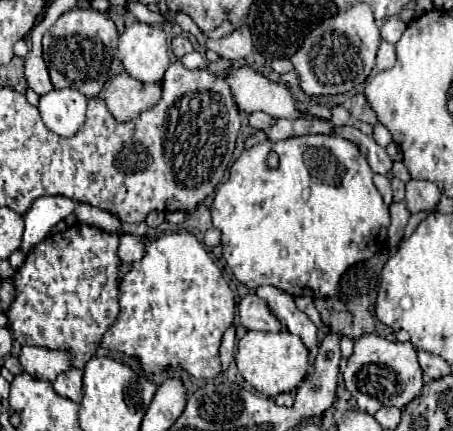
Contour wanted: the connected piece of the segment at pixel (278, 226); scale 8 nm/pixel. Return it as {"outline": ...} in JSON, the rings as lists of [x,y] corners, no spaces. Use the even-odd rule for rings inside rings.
{"outline":[[[334,134],[298,136],[280,142],[266,140],[242,152],[230,170],[230,178],[218,186],[210,208],[214,228],[222,234],[224,258],[236,280],[252,290],[270,284],[290,296],[304,296],[308,292],[314,298],[334,296],[348,266],[386,248],[390,214],[372,176],[374,172],[358,146]],[[270,150],[280,156],[278,168],[266,164]]]}

